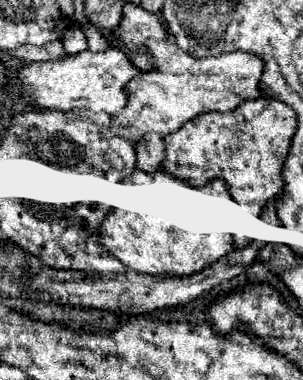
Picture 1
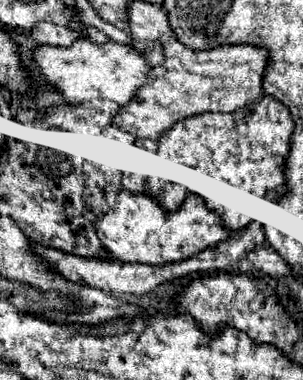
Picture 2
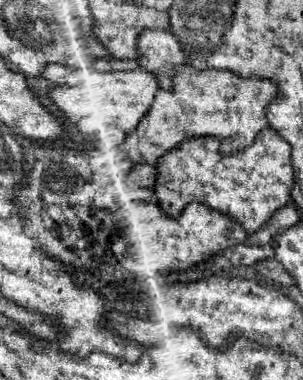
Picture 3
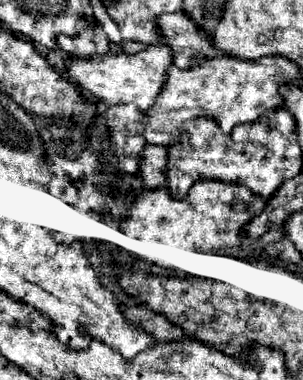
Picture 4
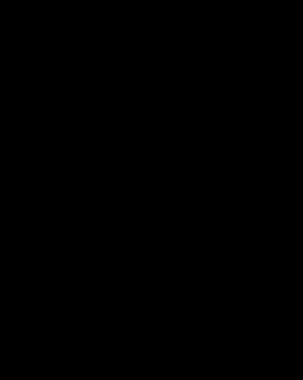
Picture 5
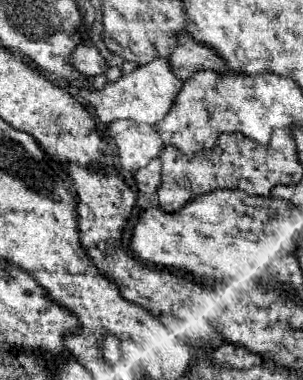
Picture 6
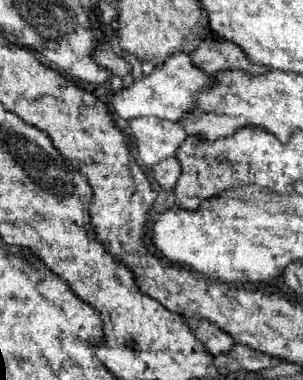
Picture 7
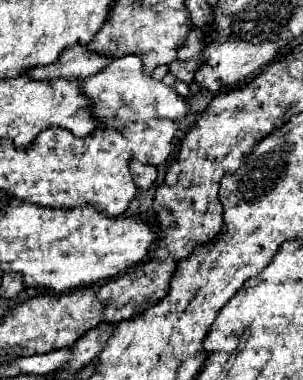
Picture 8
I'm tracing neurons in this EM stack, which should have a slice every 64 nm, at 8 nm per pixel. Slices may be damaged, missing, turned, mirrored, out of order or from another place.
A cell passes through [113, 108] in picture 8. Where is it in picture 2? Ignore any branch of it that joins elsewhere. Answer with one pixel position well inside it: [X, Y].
[86, 71]

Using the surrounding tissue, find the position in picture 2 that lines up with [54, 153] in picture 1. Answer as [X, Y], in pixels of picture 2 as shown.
[41, 163]

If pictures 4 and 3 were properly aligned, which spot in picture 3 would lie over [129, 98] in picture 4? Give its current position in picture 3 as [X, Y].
[121, 121]

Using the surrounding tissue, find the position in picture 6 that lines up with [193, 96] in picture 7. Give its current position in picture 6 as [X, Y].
[179, 101]

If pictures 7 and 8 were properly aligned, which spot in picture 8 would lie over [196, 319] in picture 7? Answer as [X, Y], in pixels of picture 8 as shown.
[116, 321]

